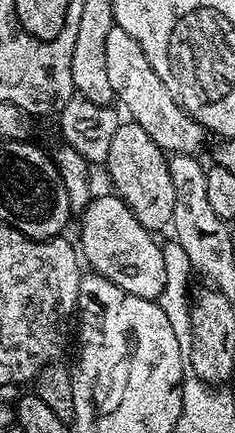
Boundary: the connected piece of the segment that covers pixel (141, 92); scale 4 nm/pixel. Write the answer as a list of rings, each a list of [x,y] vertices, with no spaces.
[[[113,25],[106,36],[106,77],[110,81],[110,89],[114,89],[119,106],[128,110],[127,118],[131,122],[142,125],[146,133],[166,153],[177,155],[193,155],[200,153],[204,147],[206,132],[197,119],[190,116],[170,97],[170,89],[162,85],[162,77],[154,73],[150,61],[146,61],[146,53],[126,33],[126,29]]]

